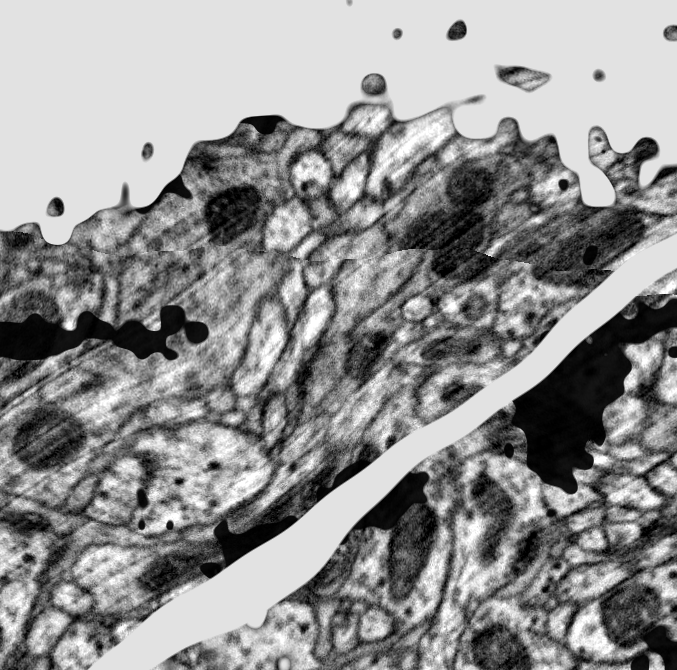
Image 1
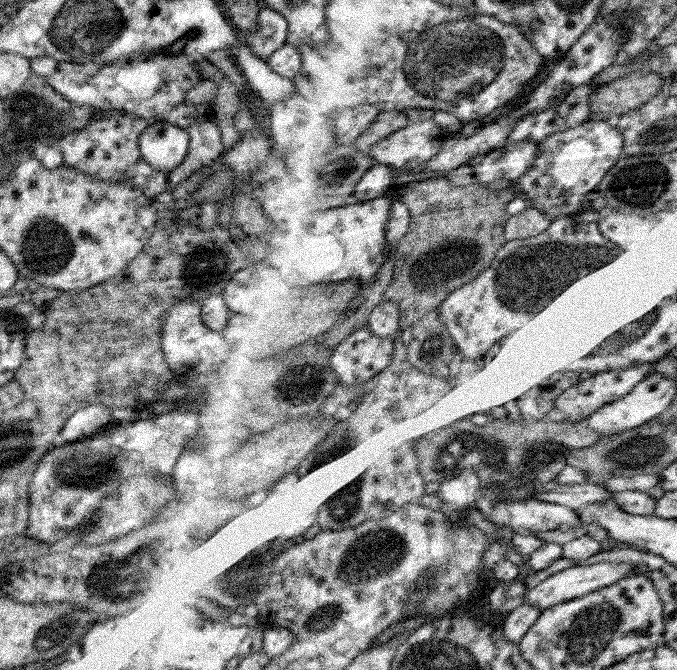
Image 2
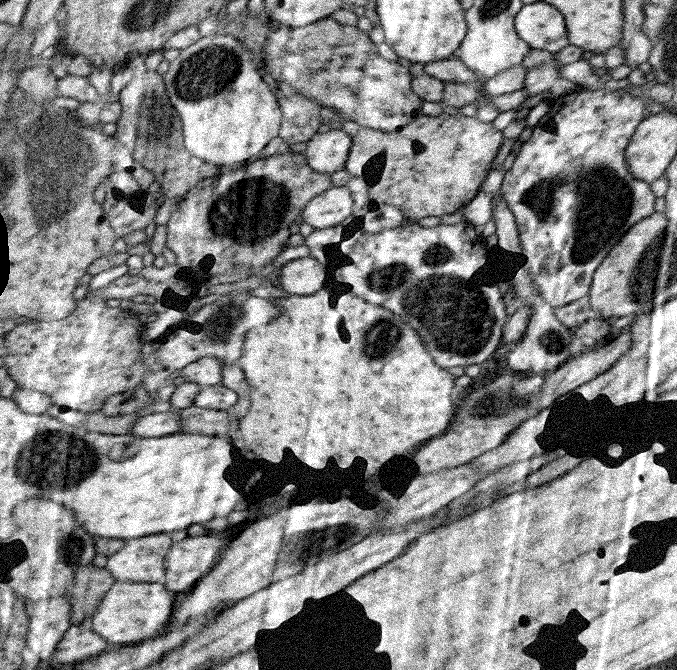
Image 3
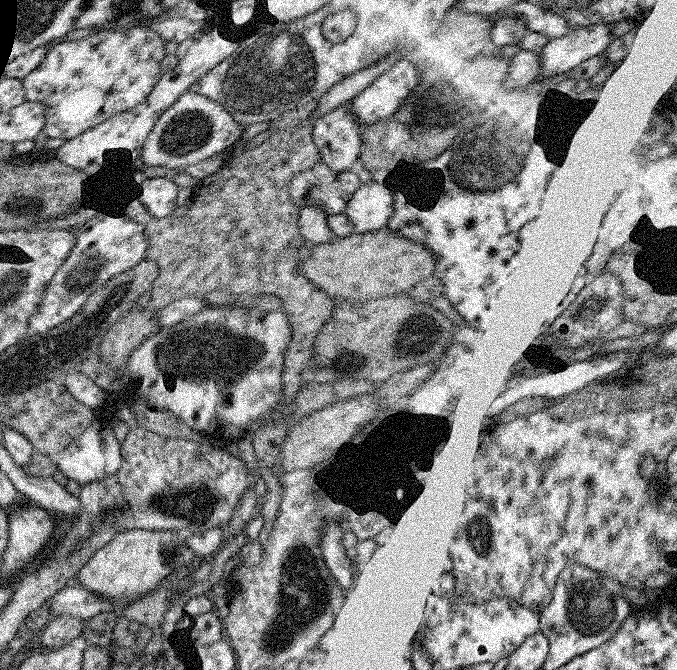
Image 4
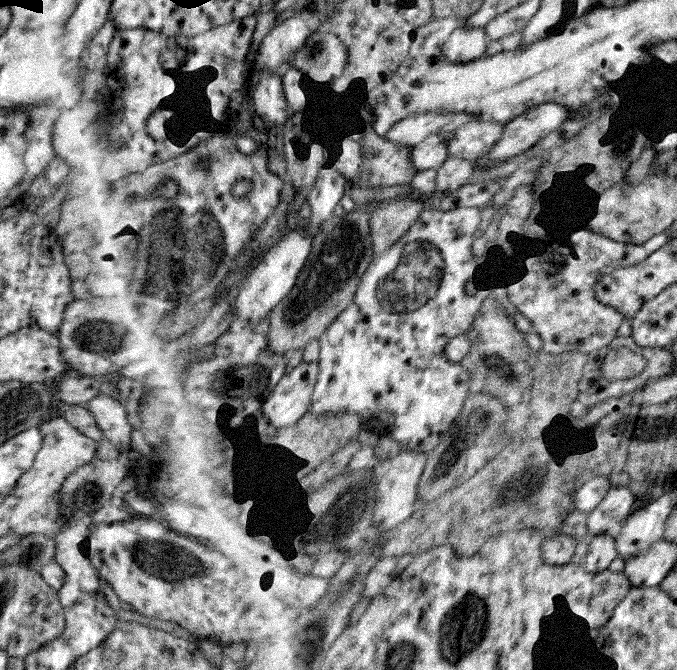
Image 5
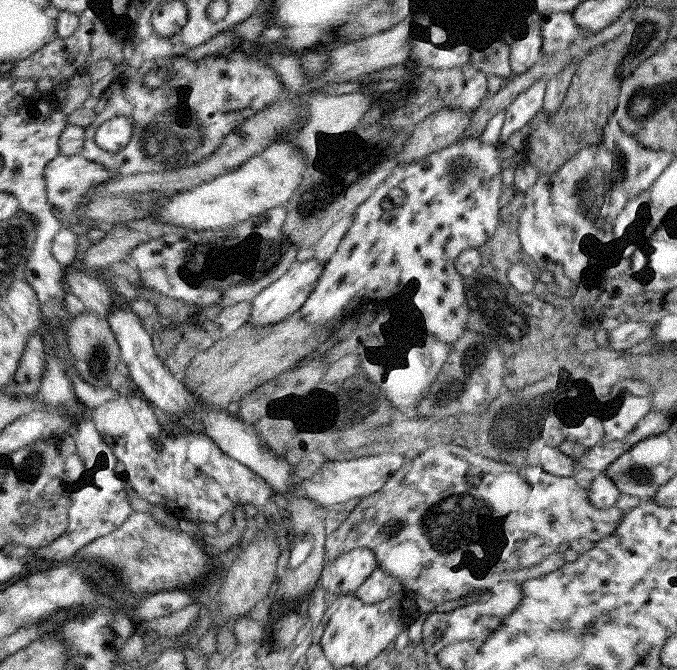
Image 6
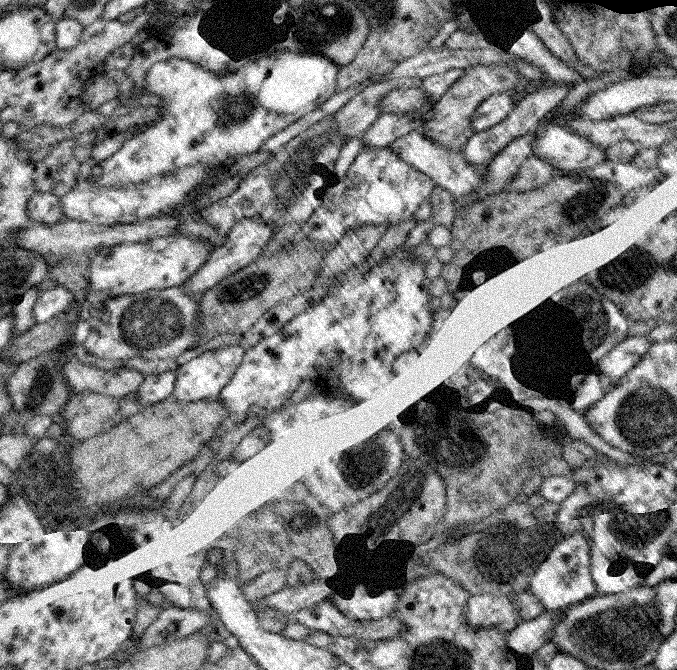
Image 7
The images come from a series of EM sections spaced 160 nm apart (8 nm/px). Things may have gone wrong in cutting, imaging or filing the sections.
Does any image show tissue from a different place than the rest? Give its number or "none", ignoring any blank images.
3

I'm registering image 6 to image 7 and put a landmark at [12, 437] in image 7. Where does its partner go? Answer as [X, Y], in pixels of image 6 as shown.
[94, 399]

